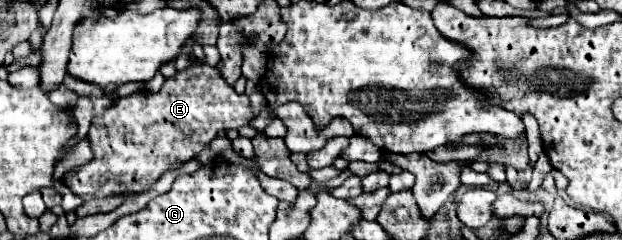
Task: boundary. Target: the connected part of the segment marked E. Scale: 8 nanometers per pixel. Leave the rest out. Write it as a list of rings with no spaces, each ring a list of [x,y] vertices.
[[[200,63],[190,65],[184,71],[176,73],[174,77],[166,79],[164,87],[158,93],[150,93],[150,91],[132,93],[130,97],[118,99],[118,105],[112,103],[100,117],[94,117],[88,131],[88,141],[94,157],[90,163],[66,171],[66,185],[84,201],[112,197],[112,195],[134,197],[140,191],[148,189],[164,171],[168,171],[170,165],[178,161],[184,163],[196,157],[202,149],[208,147],[208,143],[218,135],[218,131],[238,129],[242,125],[248,125],[252,117],[254,115],[248,97],[238,95],[230,85],[226,85],[226,81],[222,81],[216,67],[200,65]]]

